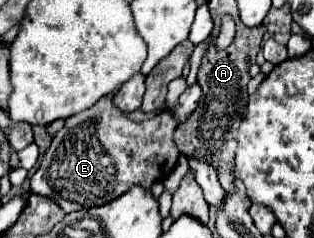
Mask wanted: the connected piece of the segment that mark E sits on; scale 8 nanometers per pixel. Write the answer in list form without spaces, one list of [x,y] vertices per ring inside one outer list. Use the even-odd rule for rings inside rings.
[[[103,97],[91,109],[65,119],[63,129],[57,131],[57,135],[51,141],[51,147],[47,149],[47,155],[43,155],[39,169],[31,177],[31,191],[53,199],[65,213],[71,213],[71,211],[109,203],[119,195],[127,193],[135,185],[141,185],[143,189],[151,189],[155,181],[163,181],[163,177],[171,173],[171,169],[179,159],[179,151],[173,143],[175,127],[177,121],[171,119],[167,111],[147,121],[131,121],[113,105],[111,97]]]

